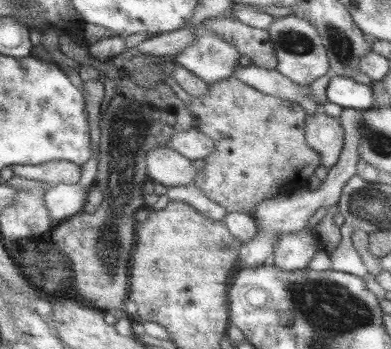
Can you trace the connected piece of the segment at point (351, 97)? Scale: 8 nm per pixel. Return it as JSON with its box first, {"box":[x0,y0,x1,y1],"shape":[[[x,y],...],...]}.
{"box":[325,75,373,110],"shape":[[[334,75],[325,88],[326,100],[342,108],[363,110],[373,104],[373,89],[353,81],[351,77]]]}

